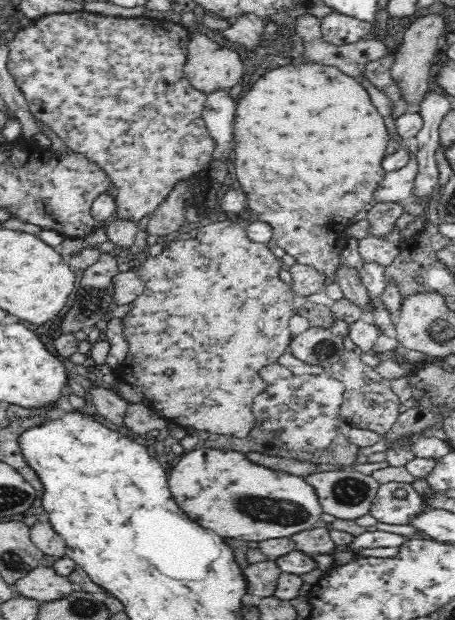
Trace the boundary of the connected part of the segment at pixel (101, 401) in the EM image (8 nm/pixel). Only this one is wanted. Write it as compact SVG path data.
M92 384L88 390L92 395L90 407L92 411L101 414L110 425L122 430L122 420L128 403L116 394L114 389L106 389Z

